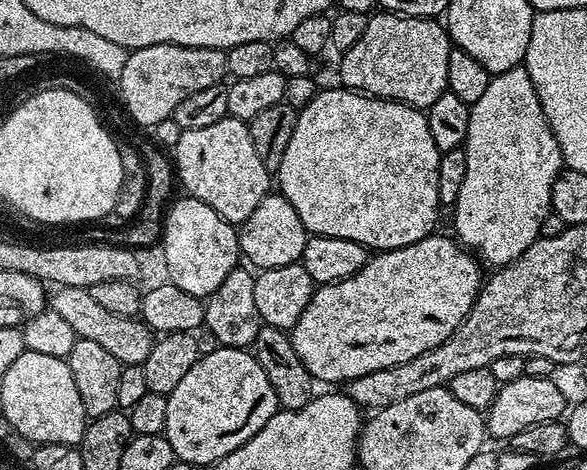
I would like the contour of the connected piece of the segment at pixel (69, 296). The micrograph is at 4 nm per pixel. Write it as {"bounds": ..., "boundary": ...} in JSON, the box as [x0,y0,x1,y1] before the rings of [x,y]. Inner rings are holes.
{"bounds":[51,286,155,364],"boundary":[[[64,286],[56,289],[57,294],[52,295],[51,310],[59,314],[66,322],[77,331],[78,337],[91,342],[99,342],[110,354],[122,364],[142,364],[151,354],[155,343],[155,333],[144,320],[137,316],[121,316],[118,312],[107,310],[91,298],[88,288],[67,288]]]}

